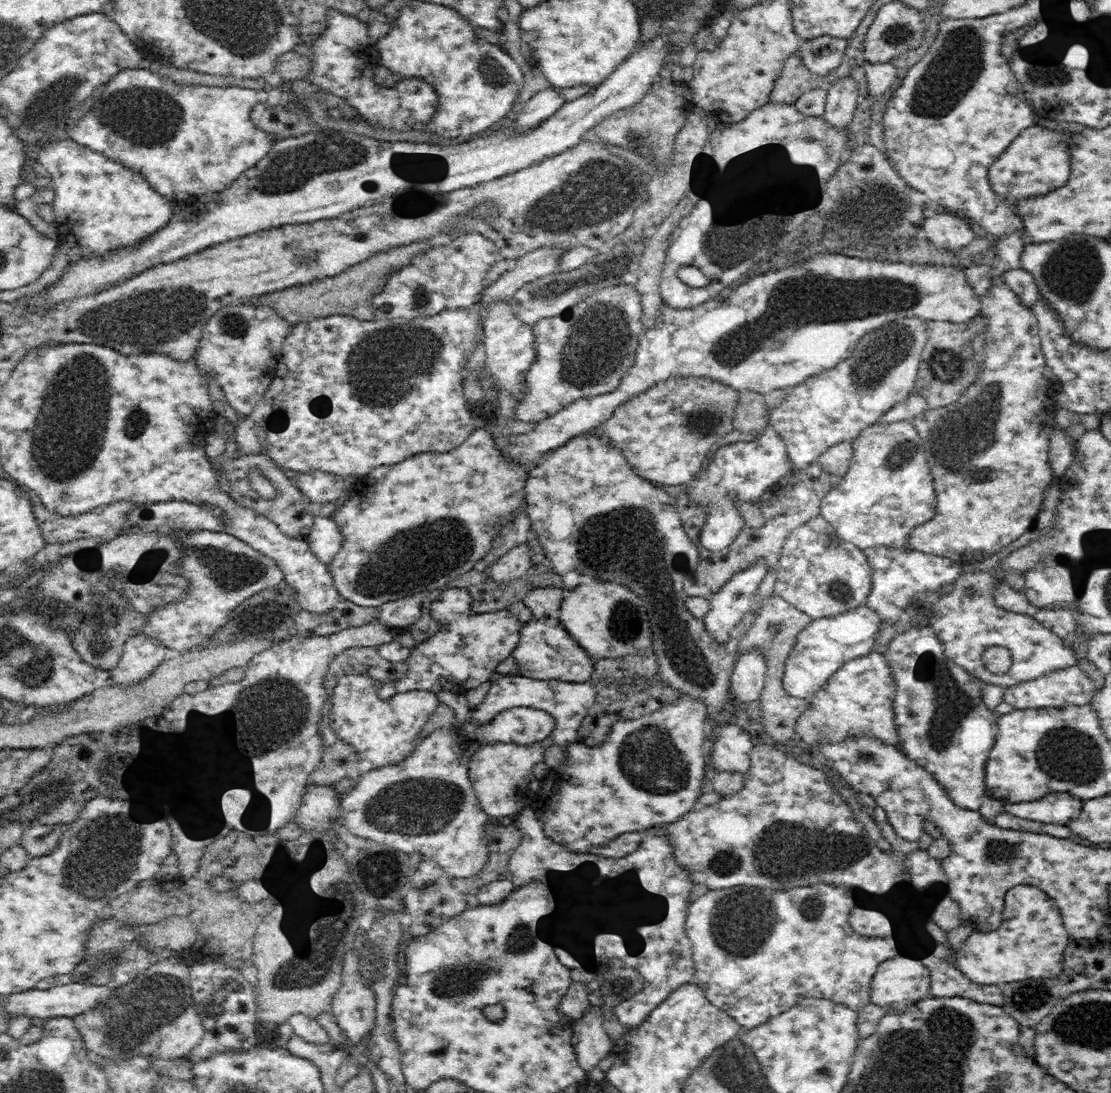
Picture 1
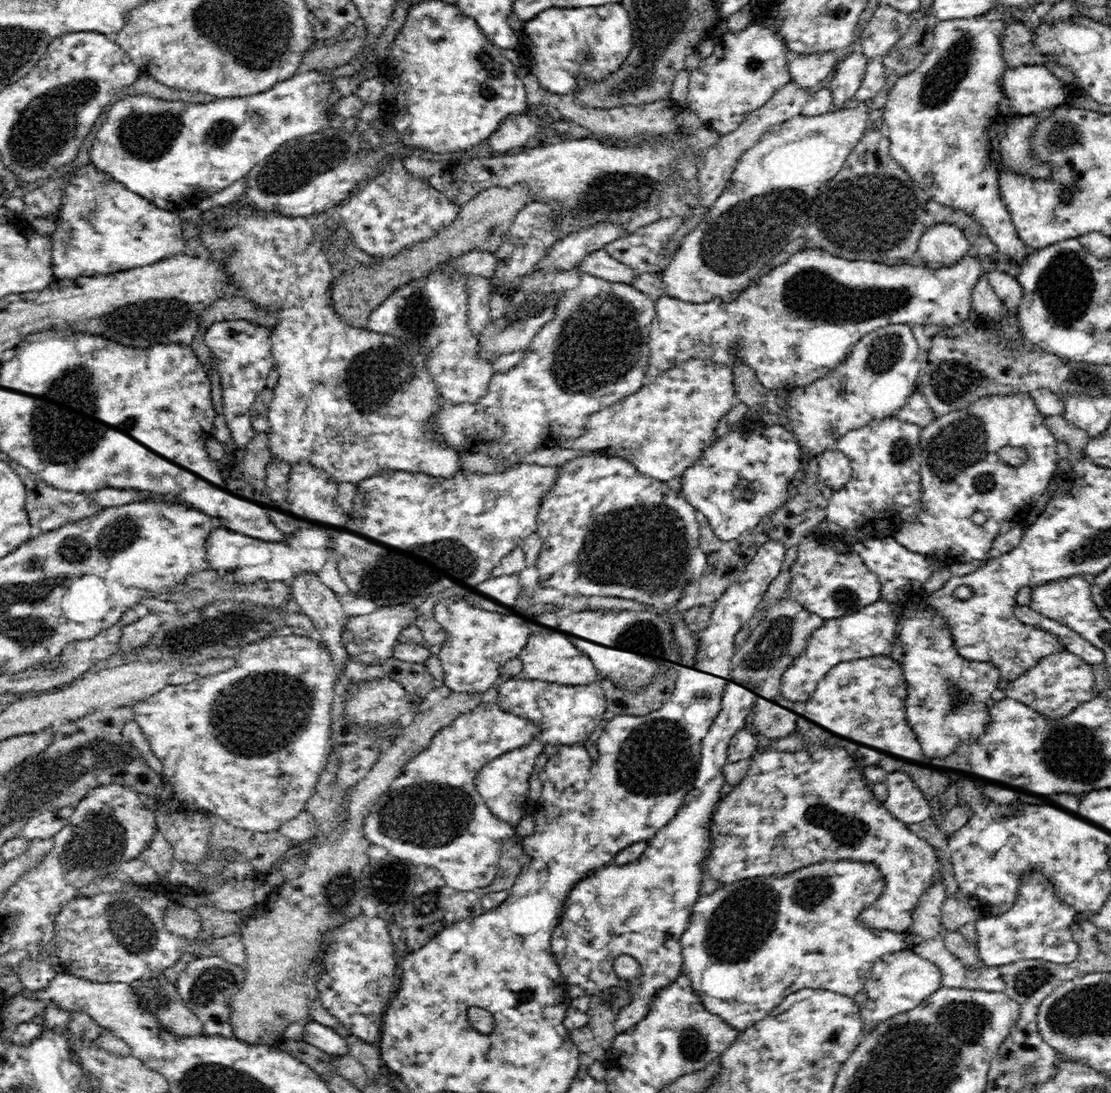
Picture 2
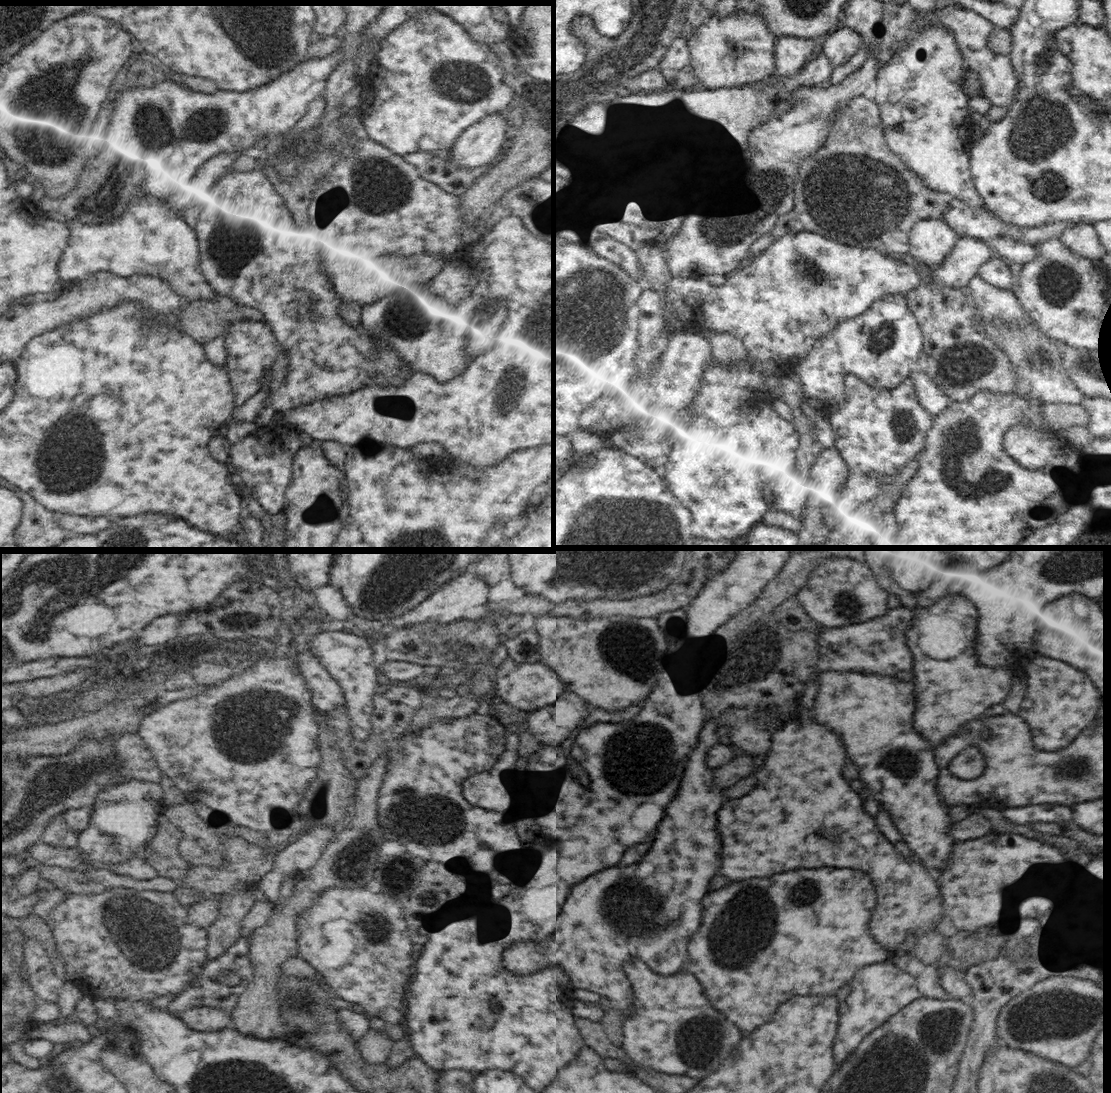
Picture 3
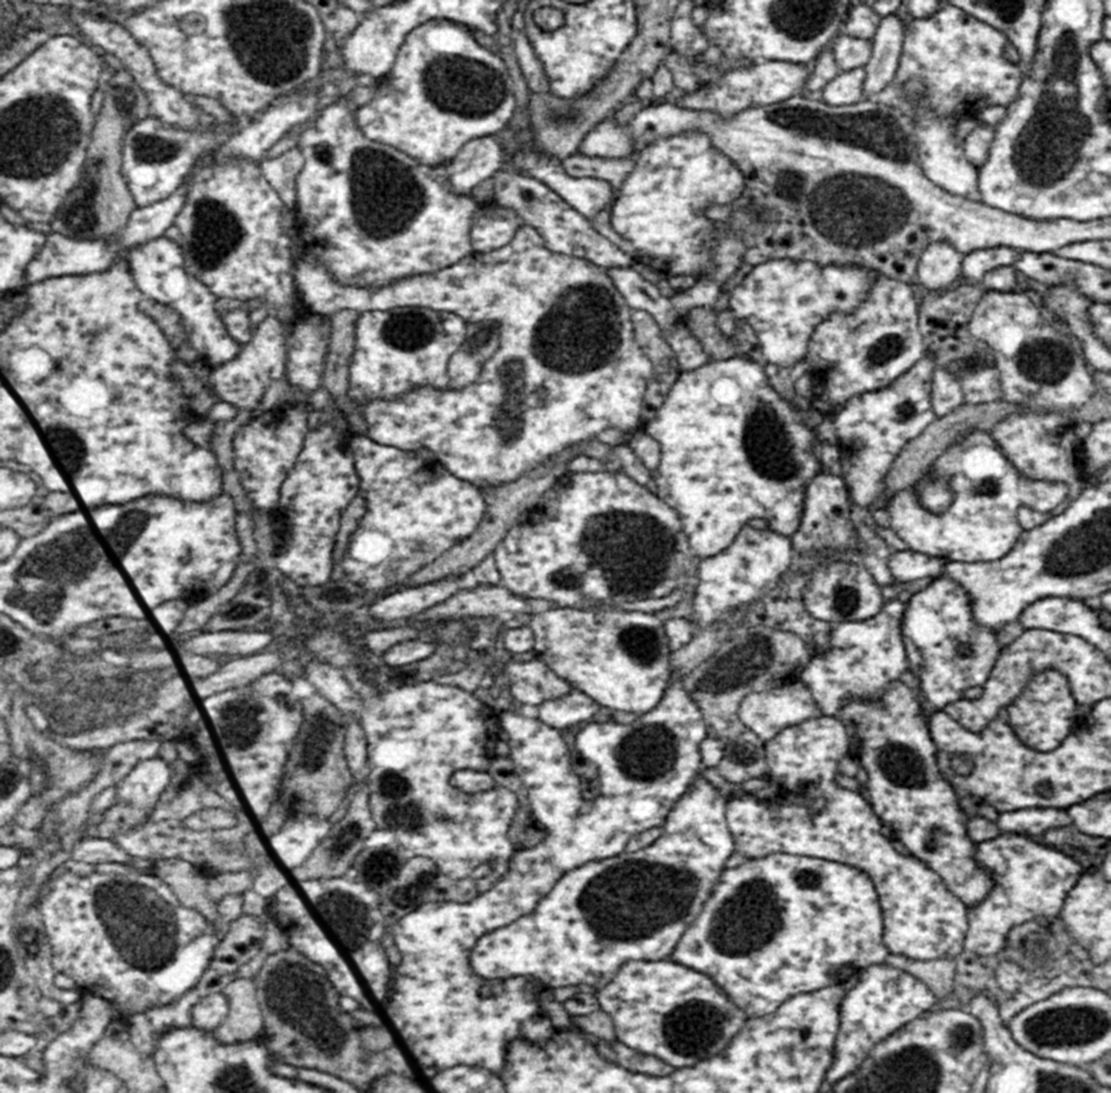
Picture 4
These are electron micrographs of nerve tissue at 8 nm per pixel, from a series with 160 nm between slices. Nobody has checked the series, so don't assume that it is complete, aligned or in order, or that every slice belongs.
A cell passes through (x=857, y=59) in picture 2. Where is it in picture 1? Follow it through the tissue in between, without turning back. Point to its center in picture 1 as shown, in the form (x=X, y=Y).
(x=841, y=106)

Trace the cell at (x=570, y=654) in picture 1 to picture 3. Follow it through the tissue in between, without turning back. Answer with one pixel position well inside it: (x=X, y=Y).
(x=528, y=687)

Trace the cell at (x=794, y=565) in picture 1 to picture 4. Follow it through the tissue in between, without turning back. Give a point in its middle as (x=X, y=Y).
(x=839, y=592)

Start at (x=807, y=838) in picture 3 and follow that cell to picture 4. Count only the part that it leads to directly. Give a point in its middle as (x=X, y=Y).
(x=800, y=811)

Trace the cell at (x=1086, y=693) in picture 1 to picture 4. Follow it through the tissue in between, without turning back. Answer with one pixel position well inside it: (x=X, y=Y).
(x=1043, y=717)

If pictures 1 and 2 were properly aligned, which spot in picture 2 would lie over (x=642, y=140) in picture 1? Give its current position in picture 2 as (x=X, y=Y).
(x=643, y=152)

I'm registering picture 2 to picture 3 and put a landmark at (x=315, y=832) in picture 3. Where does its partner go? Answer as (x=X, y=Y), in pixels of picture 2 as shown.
(x=311, y=829)

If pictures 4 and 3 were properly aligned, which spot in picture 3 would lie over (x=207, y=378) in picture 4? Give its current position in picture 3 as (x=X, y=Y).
(x=216, y=381)

